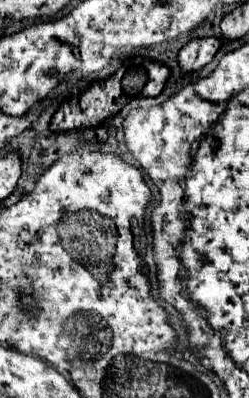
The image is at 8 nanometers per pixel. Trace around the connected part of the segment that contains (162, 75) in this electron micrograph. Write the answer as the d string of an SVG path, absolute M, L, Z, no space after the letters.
M150 63L150 69L146 73L148 73L148 81L142 89L142 95L144 97L156 97L164 89L164 83L168 79L168 69L164 65Z

